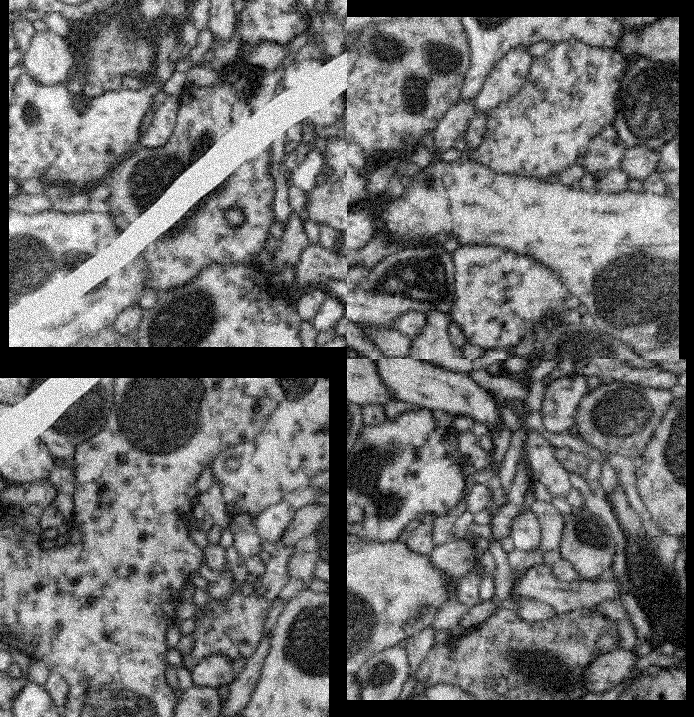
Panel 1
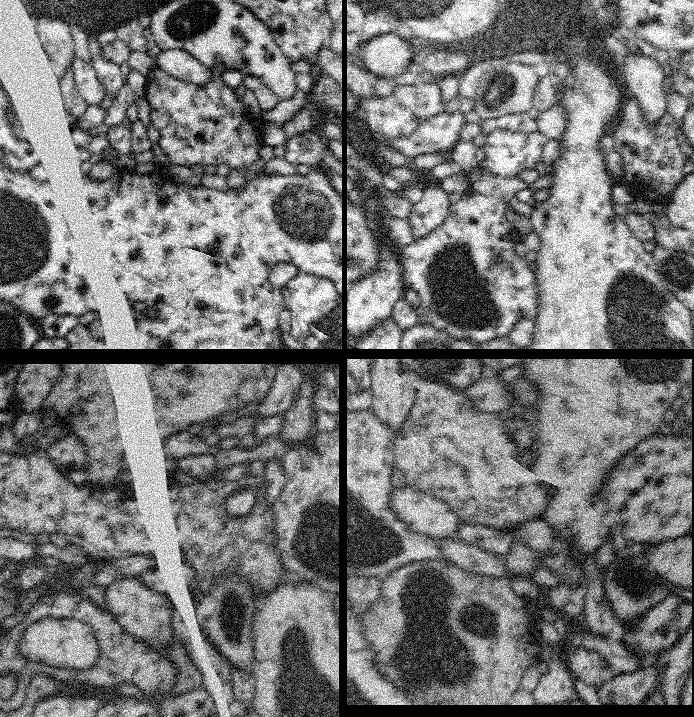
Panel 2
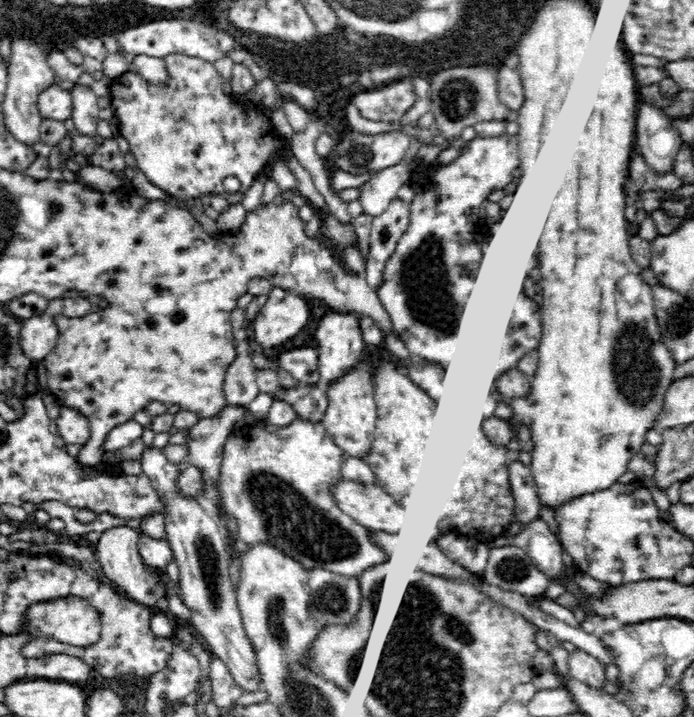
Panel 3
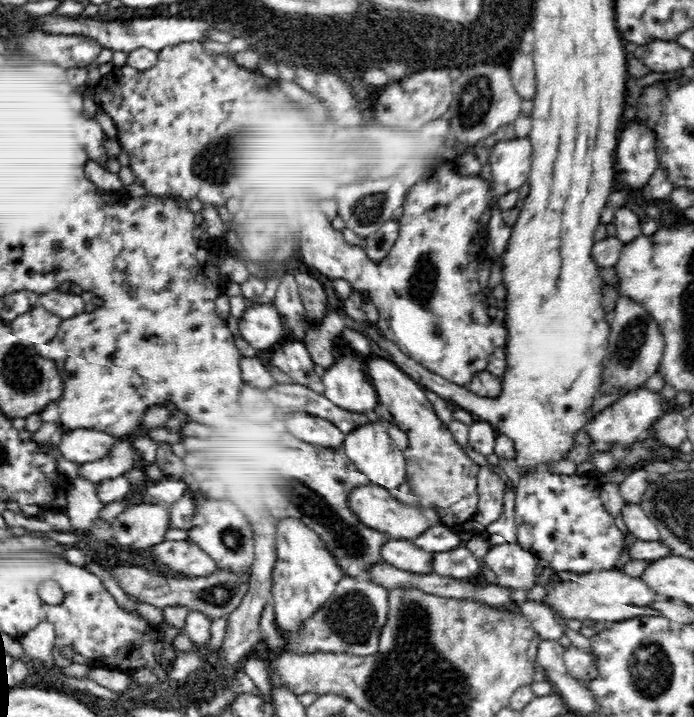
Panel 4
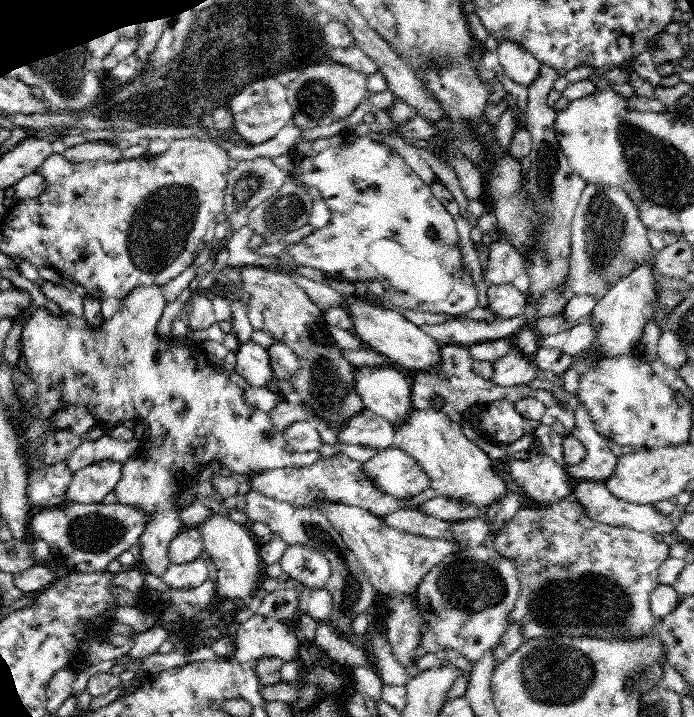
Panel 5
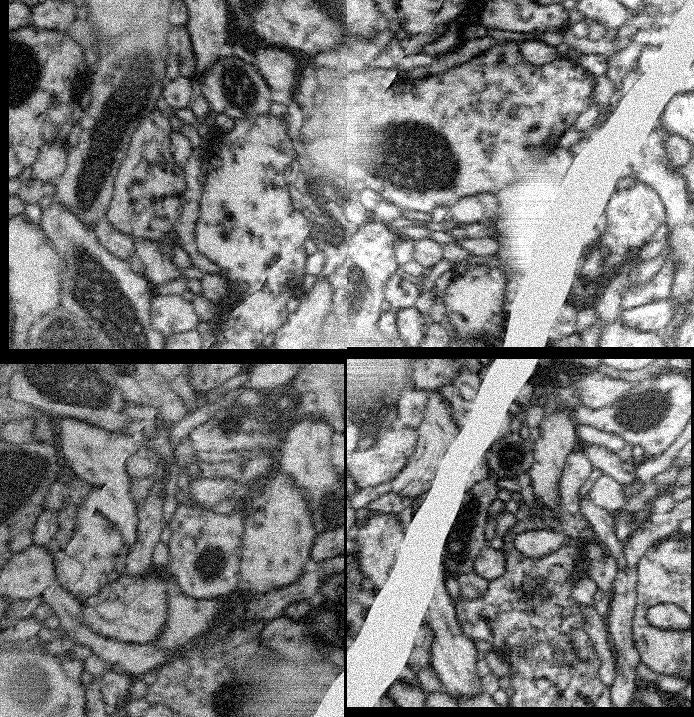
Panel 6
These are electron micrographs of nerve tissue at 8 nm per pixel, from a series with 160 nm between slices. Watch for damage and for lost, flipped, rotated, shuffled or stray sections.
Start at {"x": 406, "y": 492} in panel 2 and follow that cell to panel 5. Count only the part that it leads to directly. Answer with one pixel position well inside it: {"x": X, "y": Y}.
{"x": 395, "y": 472}

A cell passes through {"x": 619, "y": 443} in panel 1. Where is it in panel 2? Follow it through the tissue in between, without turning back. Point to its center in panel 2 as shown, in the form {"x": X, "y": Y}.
{"x": 387, "y": 57}

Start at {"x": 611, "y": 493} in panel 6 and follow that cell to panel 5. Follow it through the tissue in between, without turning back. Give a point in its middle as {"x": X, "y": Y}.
{"x": 185, "y": 577}

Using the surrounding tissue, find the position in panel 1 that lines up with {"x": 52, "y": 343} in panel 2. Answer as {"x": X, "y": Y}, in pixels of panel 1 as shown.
{"x": 48, "y": 464}

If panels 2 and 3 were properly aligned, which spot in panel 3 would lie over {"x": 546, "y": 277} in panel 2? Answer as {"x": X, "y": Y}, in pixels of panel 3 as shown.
{"x": 551, "y": 306}

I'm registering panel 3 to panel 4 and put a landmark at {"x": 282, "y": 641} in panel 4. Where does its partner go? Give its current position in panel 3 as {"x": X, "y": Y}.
{"x": 252, "y": 633}

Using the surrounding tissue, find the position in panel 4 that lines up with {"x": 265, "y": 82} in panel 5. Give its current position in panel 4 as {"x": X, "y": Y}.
{"x": 440, "y": 62}

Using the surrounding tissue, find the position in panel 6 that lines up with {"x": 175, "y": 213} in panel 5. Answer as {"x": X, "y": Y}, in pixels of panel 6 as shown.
{"x": 387, "y": 154}

